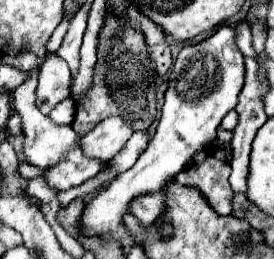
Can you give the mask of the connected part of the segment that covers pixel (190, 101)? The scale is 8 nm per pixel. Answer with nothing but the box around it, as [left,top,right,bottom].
[80,26,244,238]

